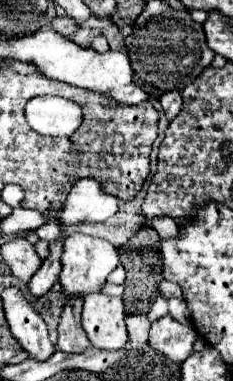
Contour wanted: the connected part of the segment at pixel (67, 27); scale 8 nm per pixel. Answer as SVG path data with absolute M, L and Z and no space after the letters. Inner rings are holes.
M63 16L63 18L55 18L51 24L53 24L63 36L69 36L69 34L73 34L73 32L77 30L77 24L73 24L73 20L67 18L67 16Z

